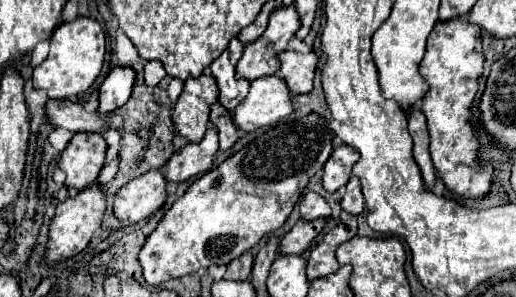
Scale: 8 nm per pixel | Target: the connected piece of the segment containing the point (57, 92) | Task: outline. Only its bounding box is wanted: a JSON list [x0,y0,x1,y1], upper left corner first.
[33,18,105,100]

